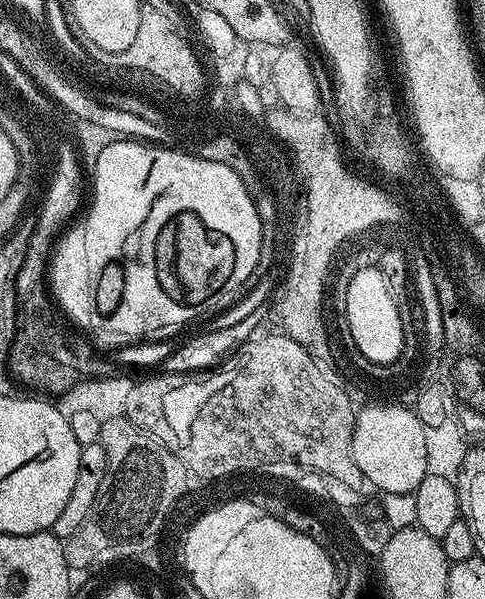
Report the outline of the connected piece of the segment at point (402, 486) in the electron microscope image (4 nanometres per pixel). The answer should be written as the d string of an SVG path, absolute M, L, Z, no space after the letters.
M371 402L366 406L358 409L355 417L355 429L353 430L353 458L357 462L357 470L361 470L364 481L369 485L372 484L375 488L380 488L383 494L405 494L406 492L414 493L415 487L429 475L427 467L427 456L425 448L425 434L426 428L424 428L422 422L420 422L418 416L410 407L404 406L400 403L386 403L386 402Z

